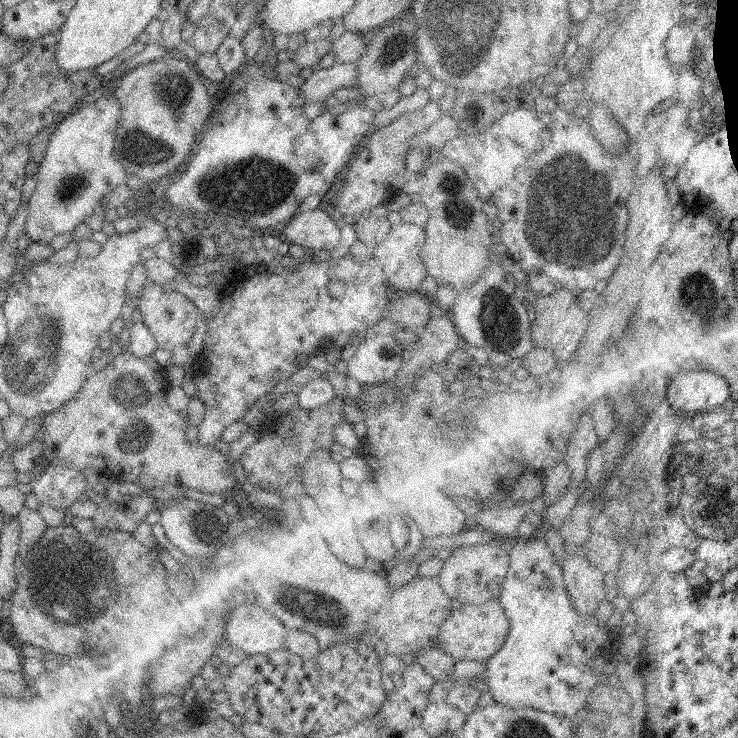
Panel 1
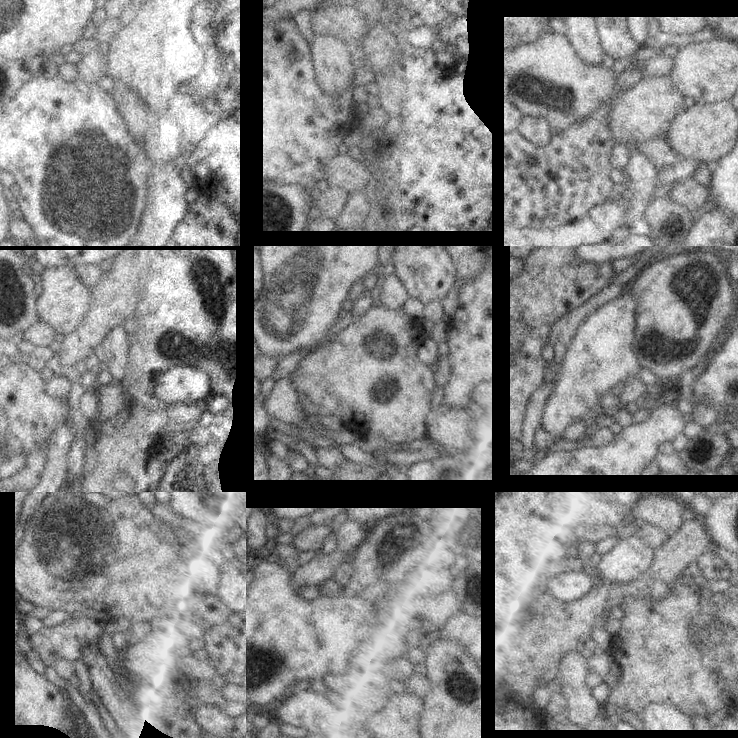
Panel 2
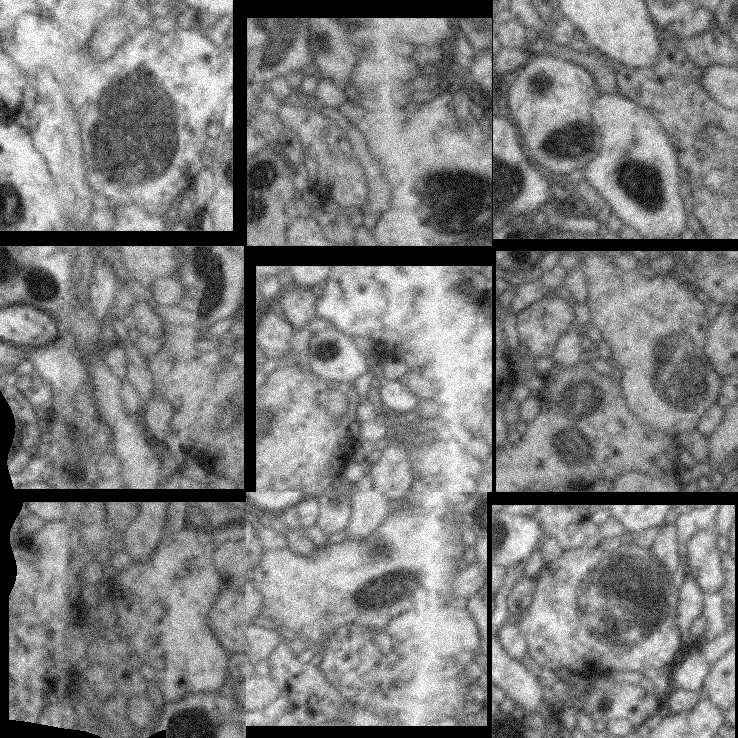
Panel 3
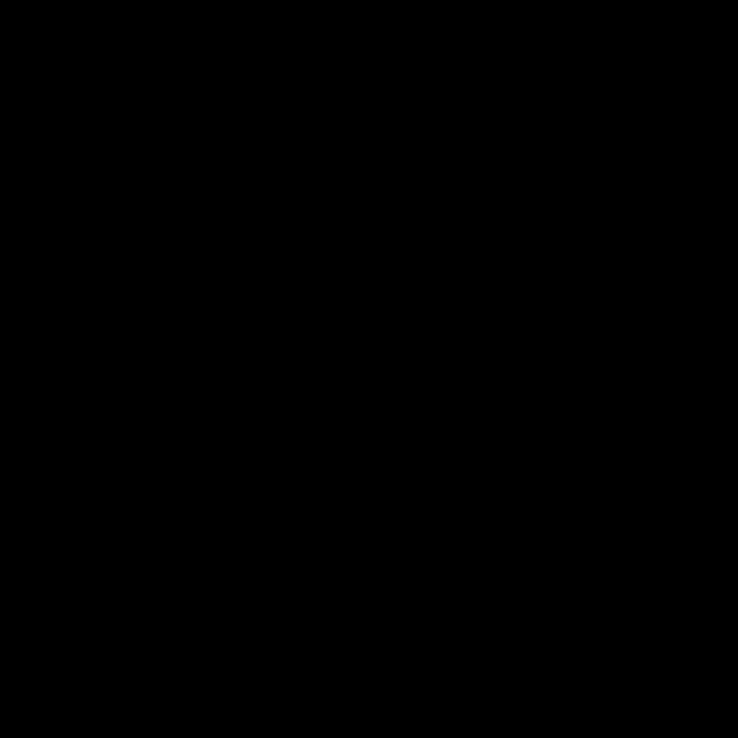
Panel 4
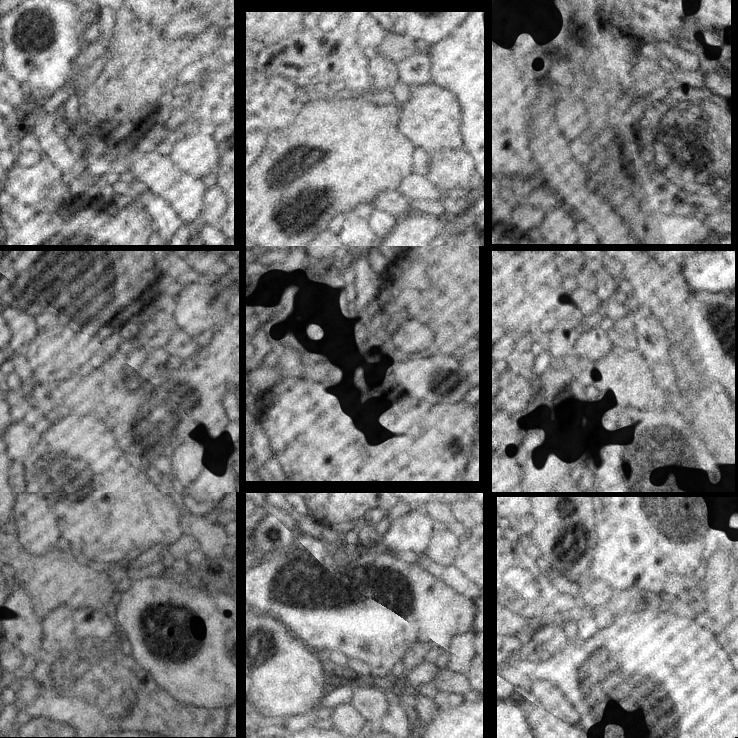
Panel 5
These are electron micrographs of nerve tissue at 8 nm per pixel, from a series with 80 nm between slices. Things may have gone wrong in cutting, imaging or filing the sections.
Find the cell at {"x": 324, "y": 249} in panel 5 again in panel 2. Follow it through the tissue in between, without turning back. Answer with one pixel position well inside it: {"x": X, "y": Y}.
{"x": 580, "y": 30}

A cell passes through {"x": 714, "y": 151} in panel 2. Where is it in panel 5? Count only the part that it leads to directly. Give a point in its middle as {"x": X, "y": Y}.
{"x": 430, "y": 118}

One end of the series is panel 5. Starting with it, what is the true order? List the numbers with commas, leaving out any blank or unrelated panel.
5, 3, 1, 2

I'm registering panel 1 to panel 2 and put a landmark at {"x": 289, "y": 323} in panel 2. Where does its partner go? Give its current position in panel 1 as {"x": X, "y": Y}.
{"x": 38, "y": 378}

